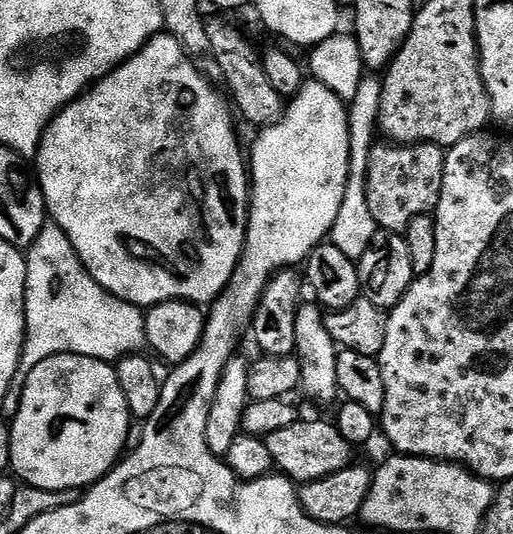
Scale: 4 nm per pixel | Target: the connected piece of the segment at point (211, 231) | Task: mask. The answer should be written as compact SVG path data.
M162 32L151 39L136 56L112 70L106 78L102 78L70 106L65 107L41 137L41 147L35 155L35 177L41 184L48 217L59 229L67 232L79 260L92 278L108 294L130 302L133 306L150 308L165 301L212 304L225 291L235 268L241 263L245 233L249 227L251 174L247 169L246 155L245 158L241 155L241 146L237 143L237 130L233 127L234 111L226 95L217 89L218 87L202 74L200 65L186 54L179 40L175 40L168 32Z

